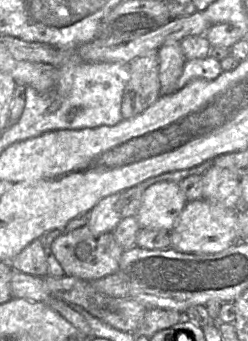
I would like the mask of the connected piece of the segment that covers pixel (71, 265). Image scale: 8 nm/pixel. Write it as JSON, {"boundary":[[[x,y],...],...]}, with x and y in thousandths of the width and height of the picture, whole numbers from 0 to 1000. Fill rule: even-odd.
{"boundary":[[[347,660],[230,698],[210,721],[262,809],[379,824],[476,798],[484,757],[504,736],[464,704],[452,680],[383,689]]]}

